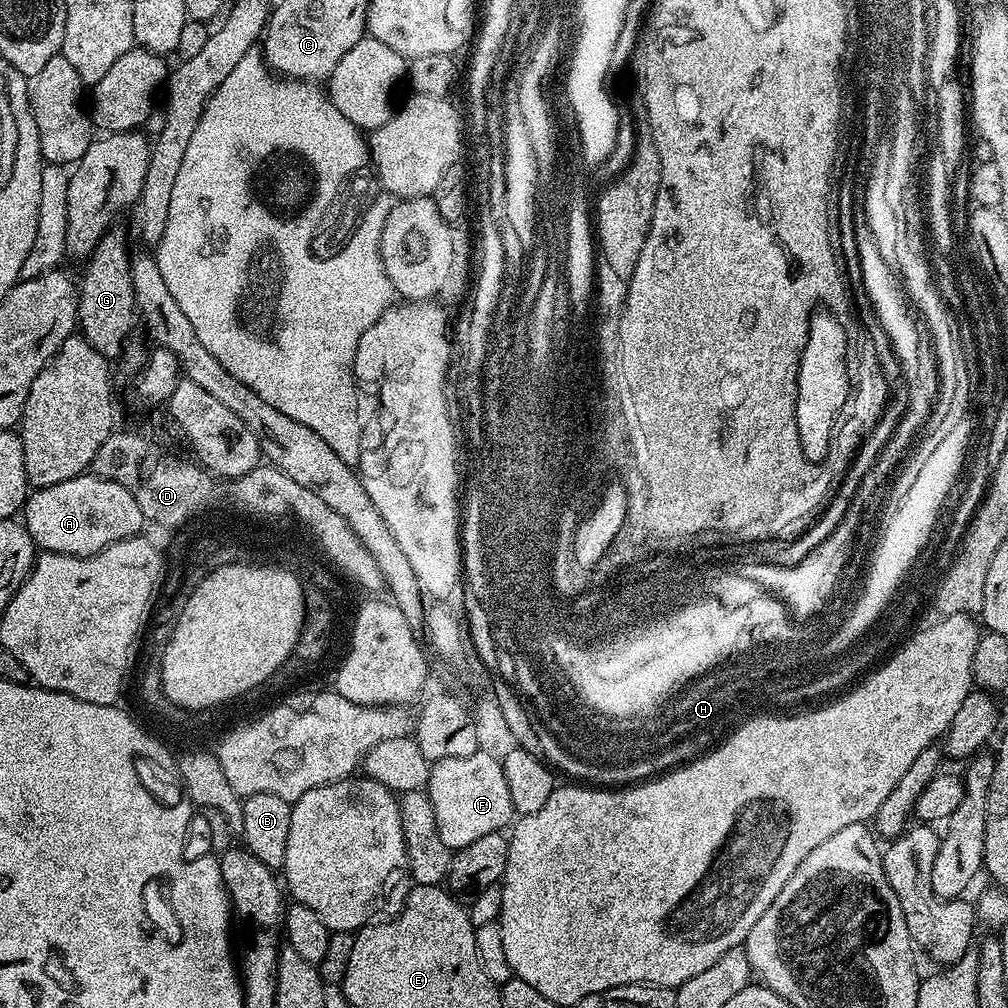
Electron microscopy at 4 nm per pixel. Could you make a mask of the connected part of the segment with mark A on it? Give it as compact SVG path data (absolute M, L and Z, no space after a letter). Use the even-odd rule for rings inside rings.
M81 474L49 488L37 488L24 501L22 523L44 552L93 556L114 542L137 535L146 521L134 494L118 482Z

